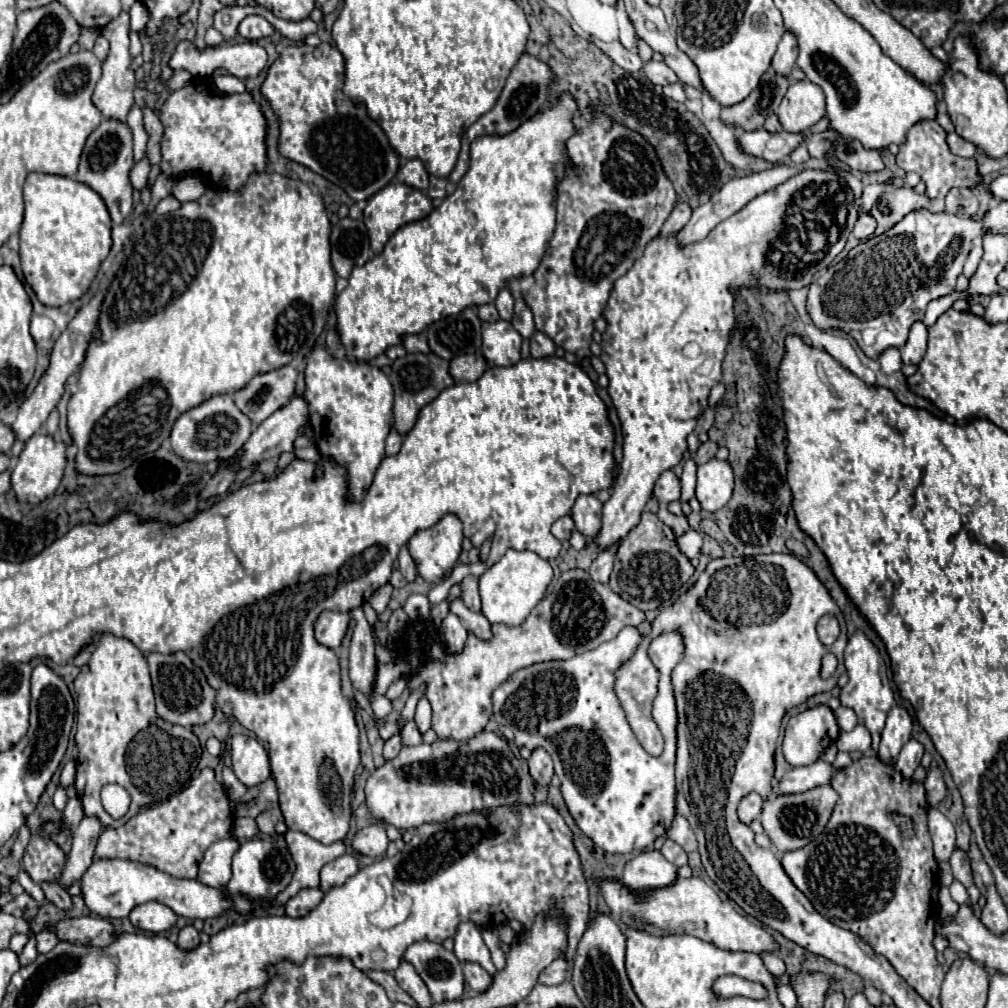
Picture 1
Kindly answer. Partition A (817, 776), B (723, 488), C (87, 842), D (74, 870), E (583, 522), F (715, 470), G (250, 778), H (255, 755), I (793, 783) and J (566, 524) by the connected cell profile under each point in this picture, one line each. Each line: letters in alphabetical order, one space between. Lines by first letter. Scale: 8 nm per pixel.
A I
B F
C D
E
G H
J

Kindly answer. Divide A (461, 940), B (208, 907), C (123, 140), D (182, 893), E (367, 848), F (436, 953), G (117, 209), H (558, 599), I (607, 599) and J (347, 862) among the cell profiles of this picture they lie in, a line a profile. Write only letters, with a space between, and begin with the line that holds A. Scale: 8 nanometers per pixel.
A
B D
C G
E
F
H I
J

